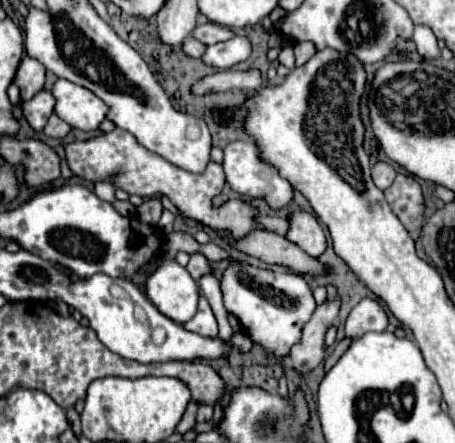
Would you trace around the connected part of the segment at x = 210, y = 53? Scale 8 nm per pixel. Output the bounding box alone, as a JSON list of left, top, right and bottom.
[202,35,252,69]

